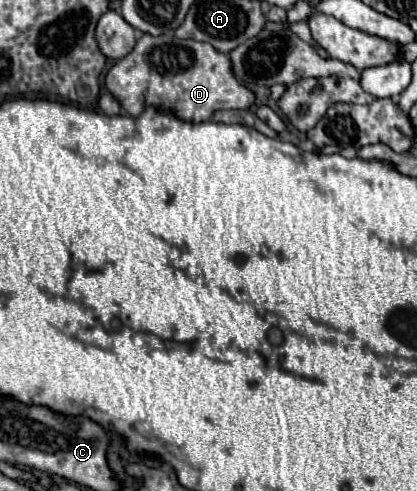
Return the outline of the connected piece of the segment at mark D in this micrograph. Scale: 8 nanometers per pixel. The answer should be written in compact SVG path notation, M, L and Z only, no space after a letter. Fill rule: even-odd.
M143 35L135 49L125 55L121 61L117 61L107 77L105 77L105 85L107 89L119 99L121 107L131 115L131 117L139 117L145 111L145 105L155 105L159 109L165 111L173 111L177 117L185 119L185 121L209 121L211 115L217 109L249 109L255 103L255 93L251 89L247 89L245 85L241 85L237 81L237 77L233 77L233 67L229 61L229 55L225 53L217 53L217 49L213 49L209 43L199 43L193 39L179 39L173 35Z

